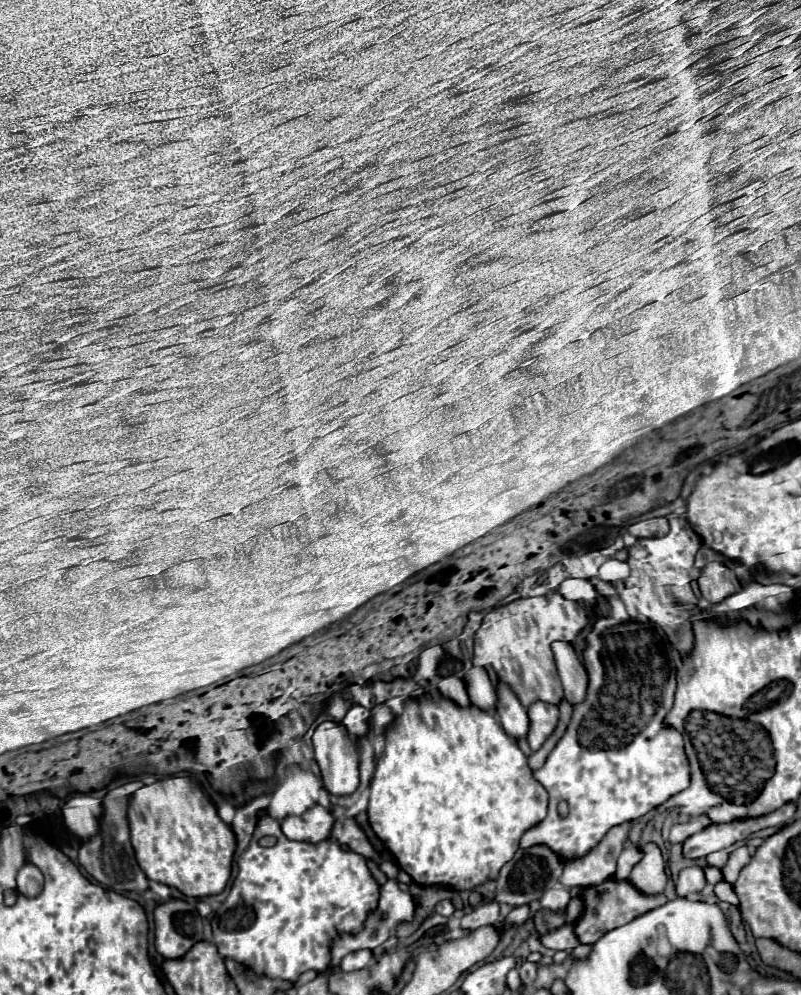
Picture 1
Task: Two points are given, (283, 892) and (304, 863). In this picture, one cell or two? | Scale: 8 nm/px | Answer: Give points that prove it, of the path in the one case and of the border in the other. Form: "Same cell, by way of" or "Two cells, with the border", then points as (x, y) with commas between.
Same cell, by way of (287, 889)

